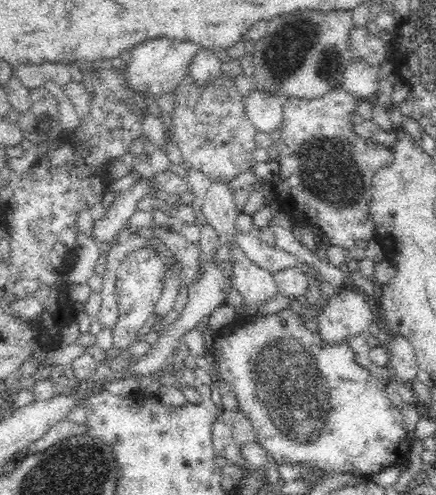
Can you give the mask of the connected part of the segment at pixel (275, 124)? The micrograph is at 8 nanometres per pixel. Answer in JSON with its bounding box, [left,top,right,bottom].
[244,90,286,134]

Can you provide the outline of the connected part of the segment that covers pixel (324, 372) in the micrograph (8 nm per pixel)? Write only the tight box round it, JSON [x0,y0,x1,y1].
[213,309,412,478]

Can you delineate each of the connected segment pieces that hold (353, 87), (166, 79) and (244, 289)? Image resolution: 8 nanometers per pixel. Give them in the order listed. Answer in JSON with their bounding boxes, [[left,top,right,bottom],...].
[[341,59,380,101],[125,38,198,97],[232,248,278,307]]

